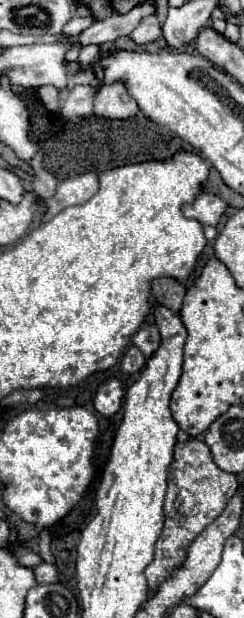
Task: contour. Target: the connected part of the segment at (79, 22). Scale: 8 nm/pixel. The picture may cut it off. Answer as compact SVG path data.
M73 17L63 28L62 34L75 36L78 35L82 30L90 27L94 22L94 19L90 17L81 18Z

